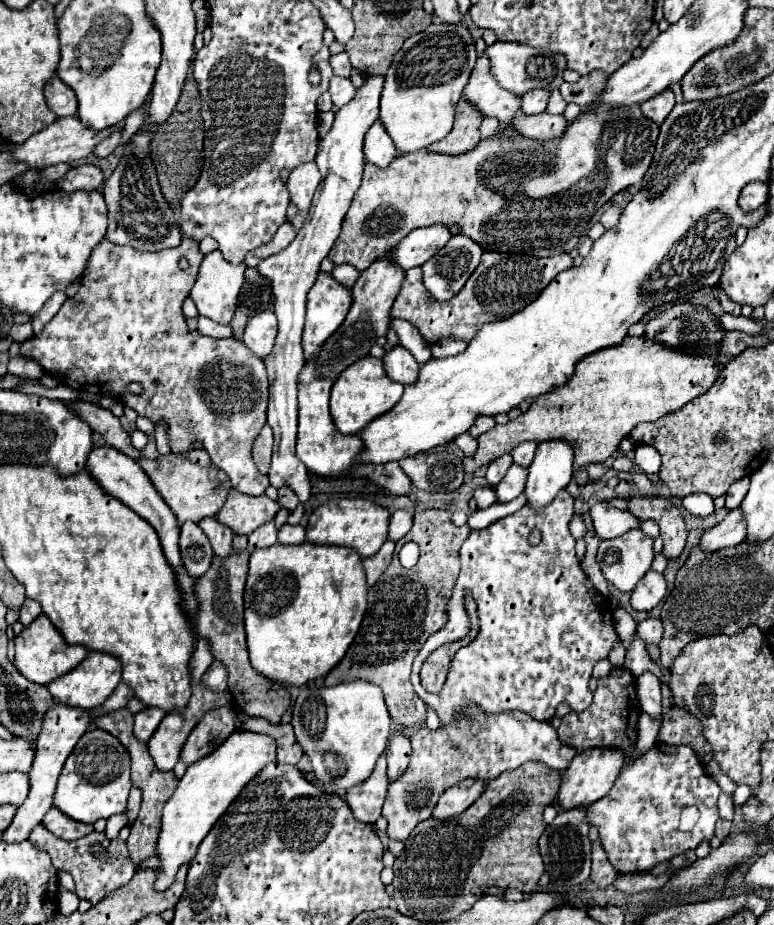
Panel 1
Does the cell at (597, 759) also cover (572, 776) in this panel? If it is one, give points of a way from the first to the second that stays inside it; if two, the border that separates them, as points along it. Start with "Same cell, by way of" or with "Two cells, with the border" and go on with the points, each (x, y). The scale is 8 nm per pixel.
Same cell, by way of (592, 763)

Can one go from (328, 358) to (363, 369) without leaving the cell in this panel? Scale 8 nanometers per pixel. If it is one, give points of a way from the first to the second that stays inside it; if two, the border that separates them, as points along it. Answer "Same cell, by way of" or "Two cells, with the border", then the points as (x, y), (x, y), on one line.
Two cells, with the border (331, 416), (329, 401), (334, 382), (336, 382), (340, 374), (348, 366), (355, 364), (360, 358), (365, 358), (369, 355)

